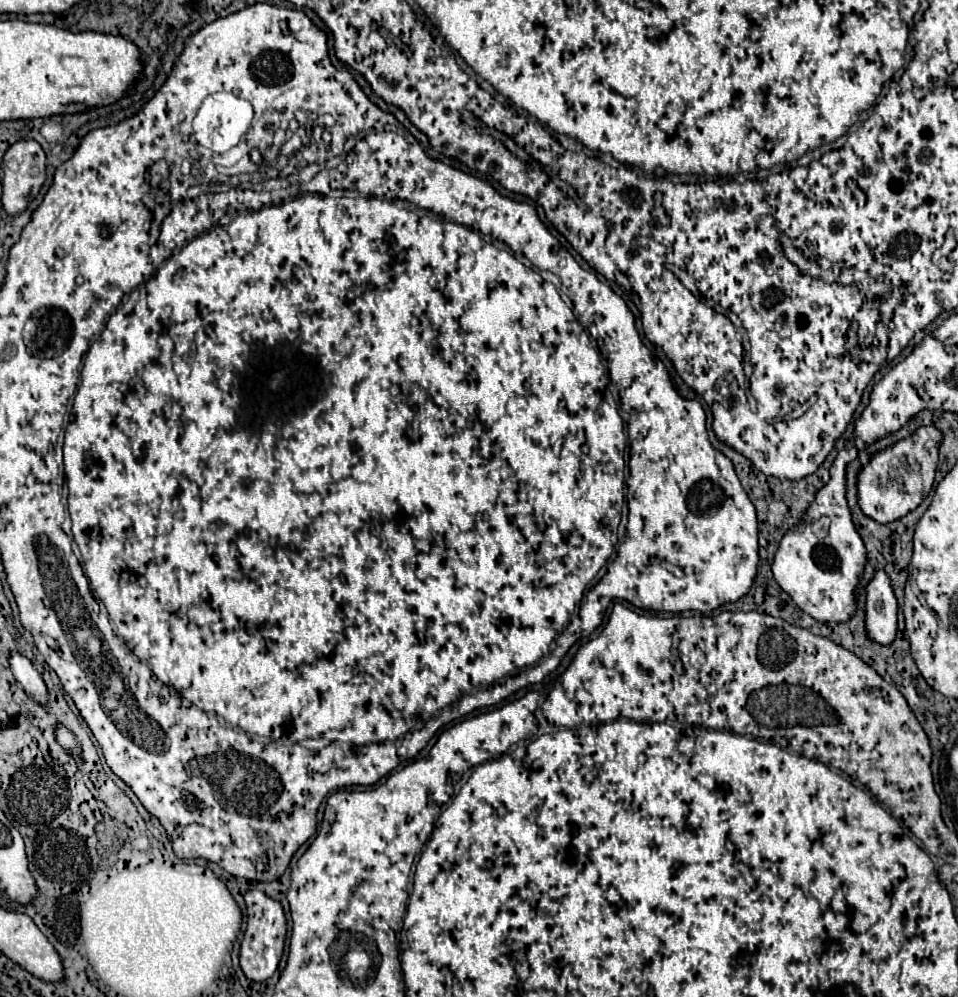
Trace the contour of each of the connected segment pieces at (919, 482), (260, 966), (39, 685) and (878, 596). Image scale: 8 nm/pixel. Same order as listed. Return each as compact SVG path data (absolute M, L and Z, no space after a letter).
M918 427L912 437L898 441L896 445L888 447L886 451L876 453L870 463L860 471L858 475L858 497L860 497L860 507L868 517L874 517L876 521L894 521L894 517L904 517L912 509L916 509L922 499L930 493L932 483L934 483L934 473L936 473L936 463L938 463L938 447L942 443L942 431L936 427Z
M250 889L244 893L246 909L248 909L248 925L244 931L244 939L240 945L240 965L248 979L252 981L266 981L280 963L280 957L284 953L284 941L286 941L286 915L280 905L280 901L268 897L264 891Z
M12 653L10 657L10 669L16 677L16 681L24 687L24 691L38 703L46 701L46 685L42 681L42 675L34 669L34 665L20 653Z
M878 571L866 589L866 631L868 631L870 639L874 639L880 645L890 645L894 641L894 637L896 637L896 611L898 611L898 607L896 607L896 597L890 587L890 581L888 581L886 573Z

